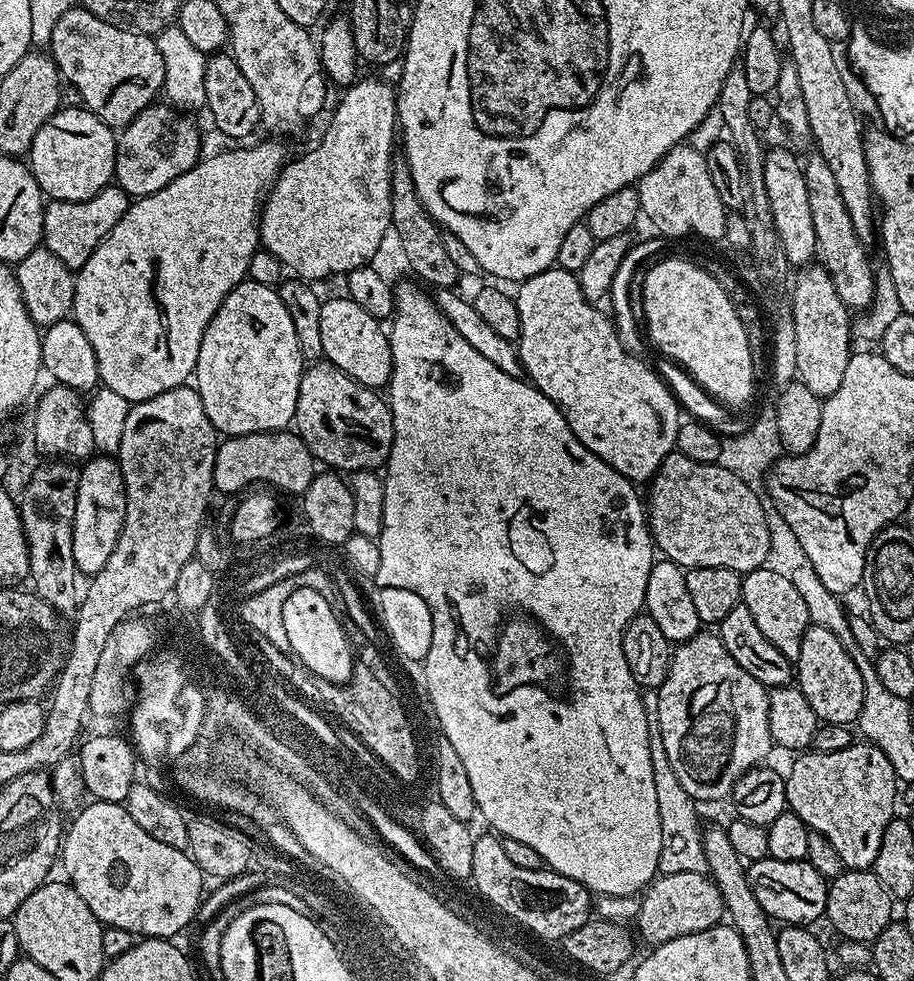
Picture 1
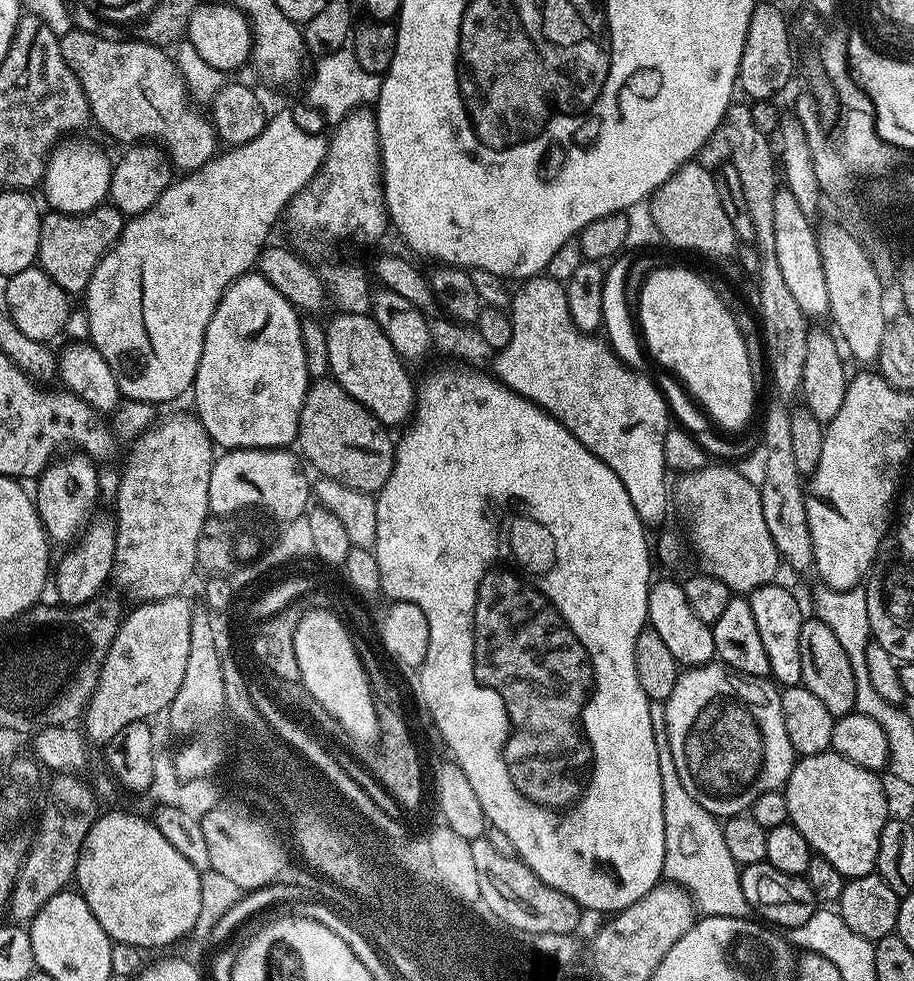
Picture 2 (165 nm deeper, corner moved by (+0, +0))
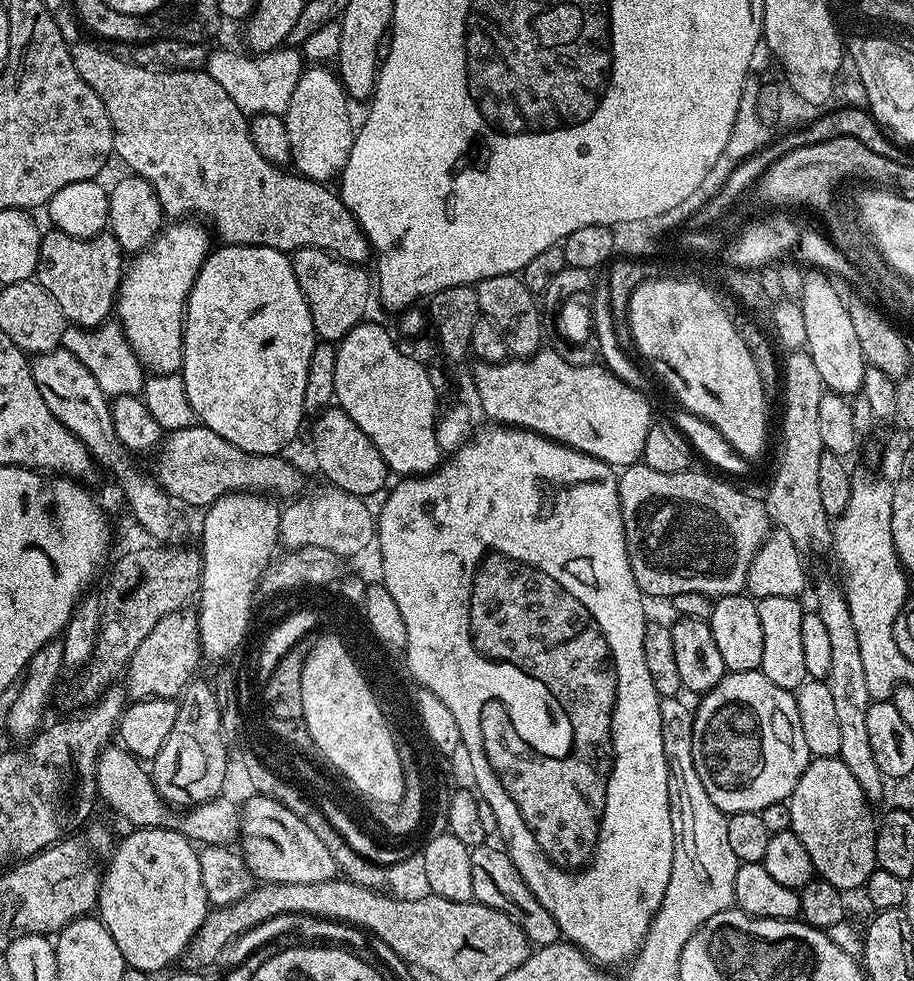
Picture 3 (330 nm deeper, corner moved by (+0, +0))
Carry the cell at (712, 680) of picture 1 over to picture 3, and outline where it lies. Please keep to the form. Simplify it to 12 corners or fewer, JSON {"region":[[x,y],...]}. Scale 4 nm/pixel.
{"region":[[728,672],[692,713],[720,812],[787,801],[810,763],[795,695]]}

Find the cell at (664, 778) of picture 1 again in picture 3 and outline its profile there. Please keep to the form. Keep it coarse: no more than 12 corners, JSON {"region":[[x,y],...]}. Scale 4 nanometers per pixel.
{"region":[[660,701],[674,854],[652,921],[686,942],[733,907],[728,816],[692,766],[692,713]]}

